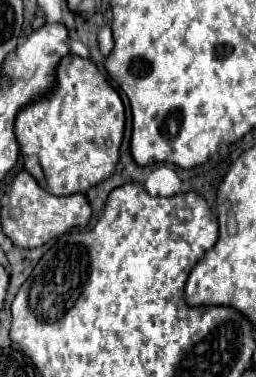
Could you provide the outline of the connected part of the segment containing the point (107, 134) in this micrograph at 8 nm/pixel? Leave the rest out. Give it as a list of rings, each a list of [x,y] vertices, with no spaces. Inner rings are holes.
[[[68,54],[58,64],[56,90],[22,108],[16,116],[16,138],[26,170],[50,194],[70,196],[106,180],[118,162],[124,134],[124,104],[94,62]]]

